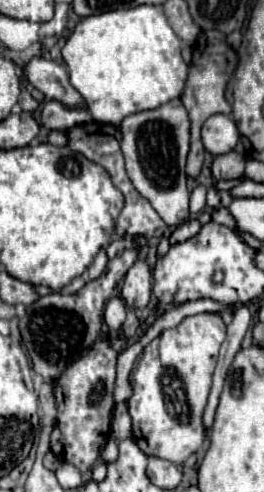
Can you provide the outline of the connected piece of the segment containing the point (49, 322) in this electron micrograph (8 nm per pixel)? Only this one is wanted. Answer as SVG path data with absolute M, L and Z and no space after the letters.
M136 247L124 249L112 261L108 261L104 273L98 279L88 281L78 293L74 295L52 293L52 295L40 297L38 301L34 301L34 305L26 307L24 319L20 319L18 323L22 343L32 359L34 371L42 375L46 383L56 383L68 365L78 361L78 357L84 357L94 347L94 341L98 339L102 329L104 305L110 299L110 293L114 291L116 283L126 275L126 271L138 259L138 255L140 255L140 249Z

